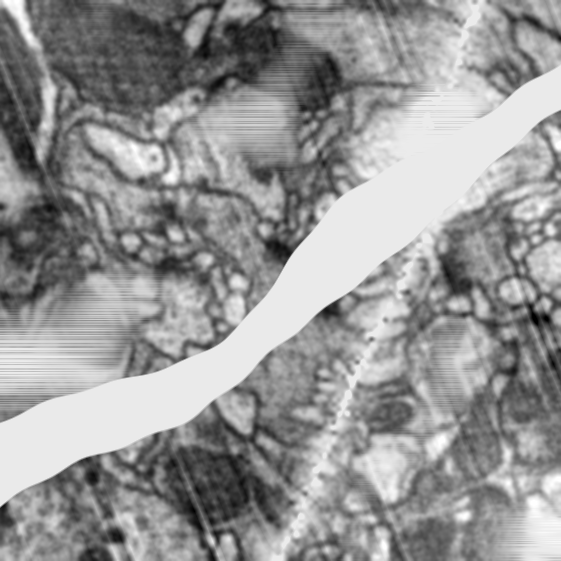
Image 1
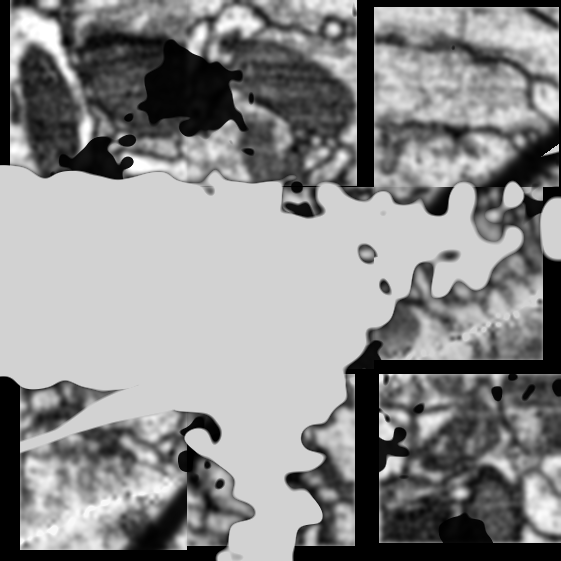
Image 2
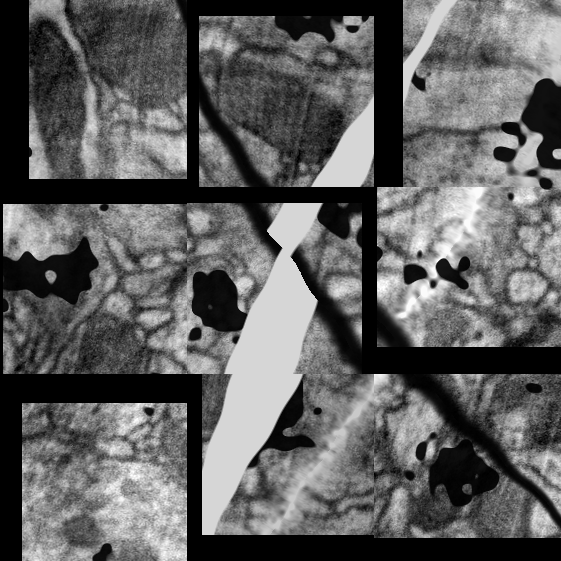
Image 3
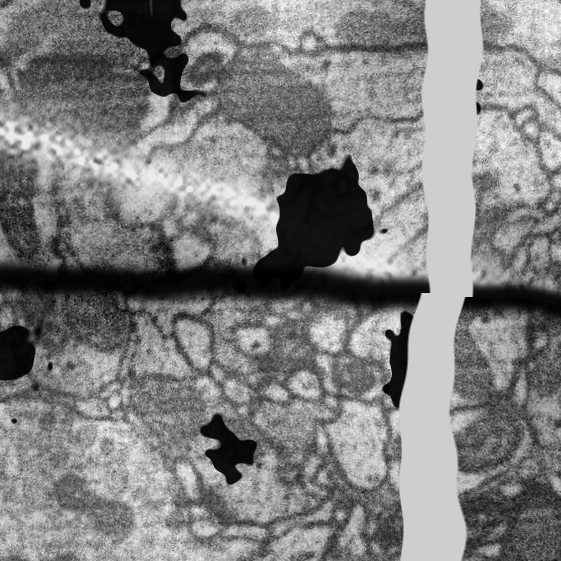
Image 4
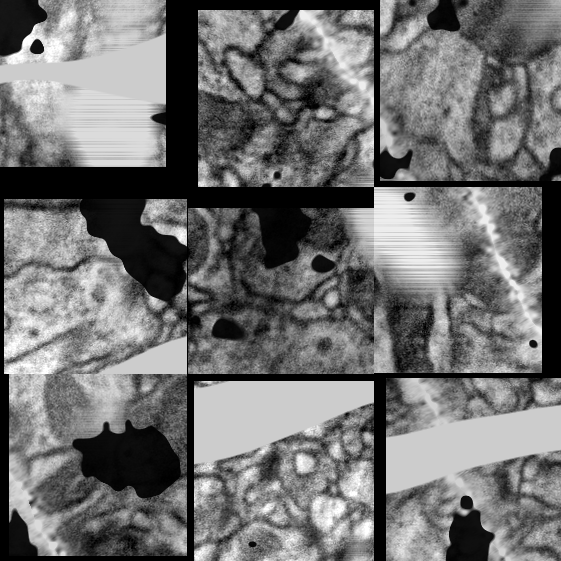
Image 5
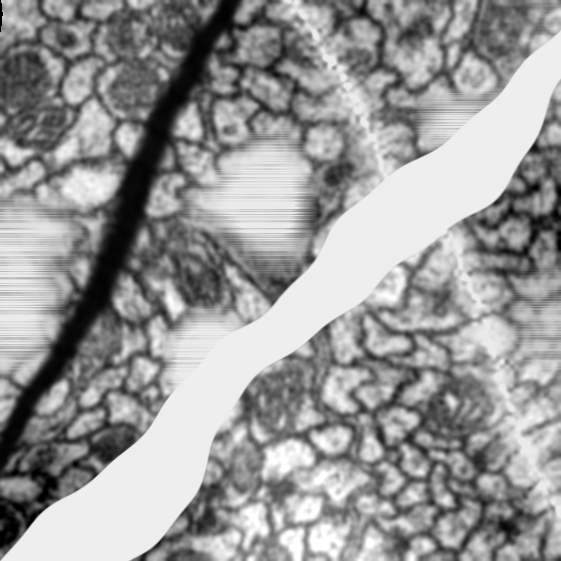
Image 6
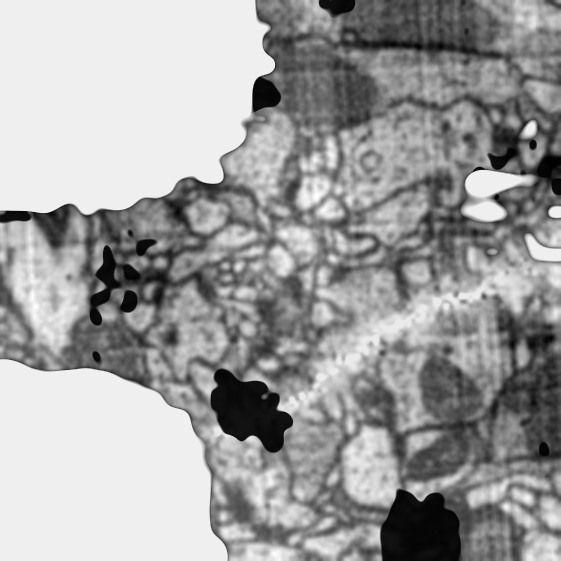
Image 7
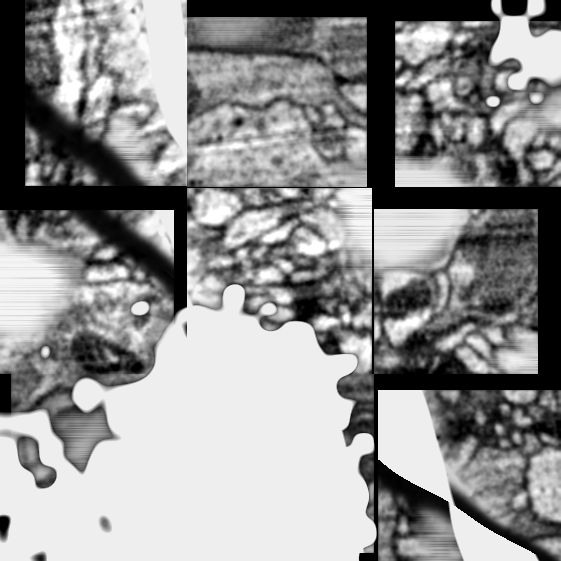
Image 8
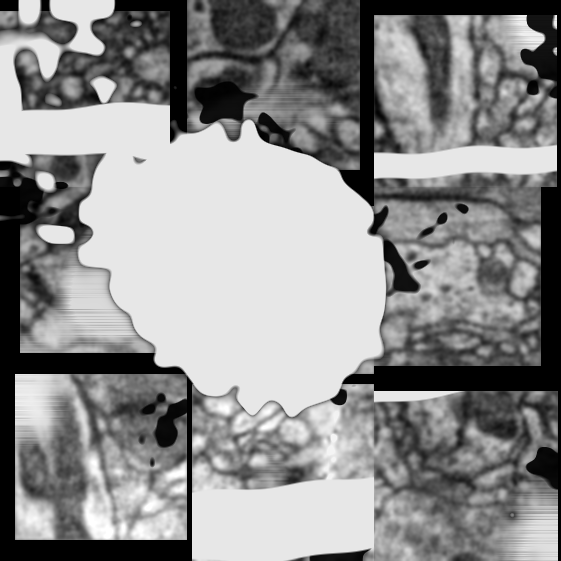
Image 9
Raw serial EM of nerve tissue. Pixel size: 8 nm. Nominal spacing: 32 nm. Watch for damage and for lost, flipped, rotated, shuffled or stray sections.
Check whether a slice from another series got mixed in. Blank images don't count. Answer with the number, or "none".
6

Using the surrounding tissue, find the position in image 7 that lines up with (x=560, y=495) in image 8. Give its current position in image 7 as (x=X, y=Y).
(x=370, y=480)

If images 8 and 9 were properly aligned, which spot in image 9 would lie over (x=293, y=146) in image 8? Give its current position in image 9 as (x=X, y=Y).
(x=461, y=277)

